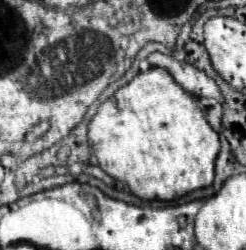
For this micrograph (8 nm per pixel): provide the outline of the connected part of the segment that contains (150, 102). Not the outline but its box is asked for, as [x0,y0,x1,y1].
[87,67,221,201]

